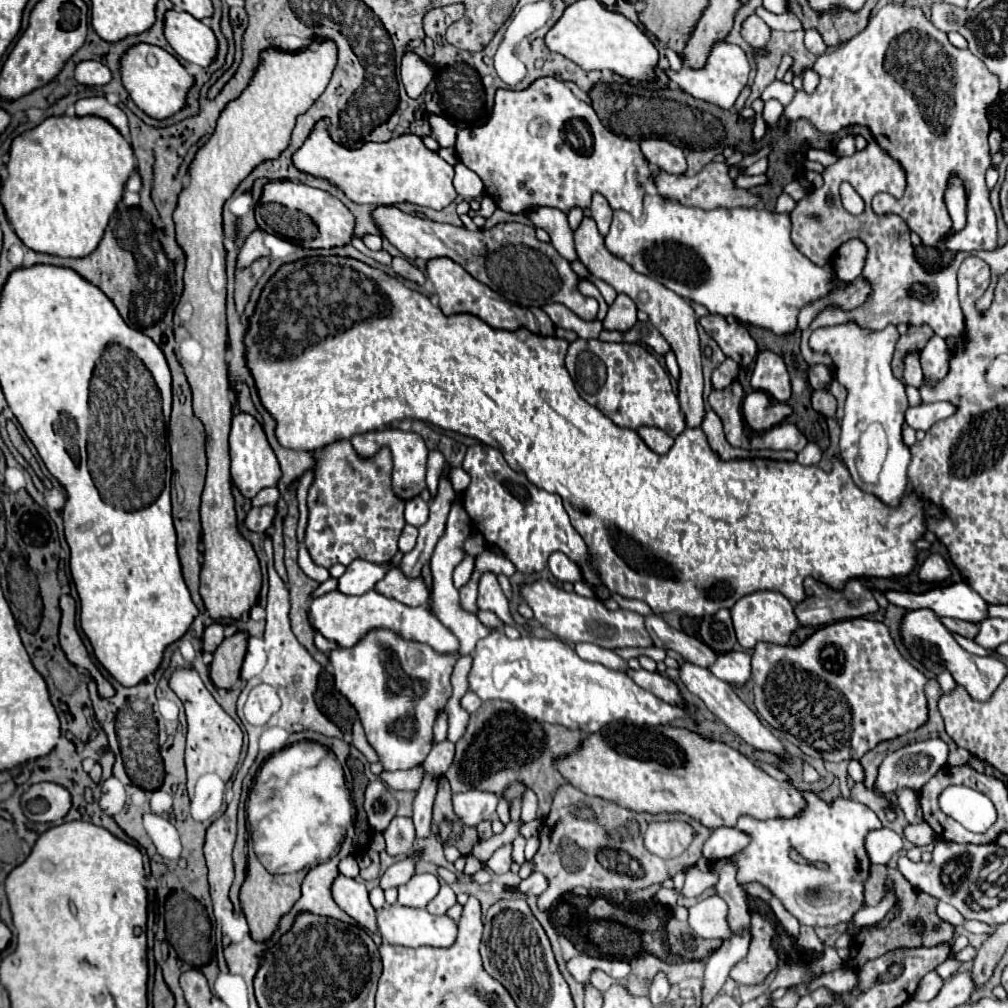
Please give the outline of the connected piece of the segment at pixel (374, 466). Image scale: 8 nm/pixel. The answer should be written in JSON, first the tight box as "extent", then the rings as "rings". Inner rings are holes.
{"extent":[305,439,405,567],"rings":[[[341,439],[315,451],[315,479],[309,487],[307,509],[309,521],[305,529],[305,547],[311,559],[321,567],[335,563],[349,565],[353,559],[367,559],[377,565],[393,561],[399,553],[397,539],[405,527],[401,501],[391,487],[393,459],[387,447],[373,457],[359,457],[351,441]]]}

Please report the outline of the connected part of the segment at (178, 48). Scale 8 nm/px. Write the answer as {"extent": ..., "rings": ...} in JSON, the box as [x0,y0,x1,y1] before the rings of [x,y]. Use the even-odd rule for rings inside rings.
{"extent":[165,9,217,67],"rings":[[[169,9],[165,13],[165,37],[179,57],[201,67],[207,67],[217,53],[213,31],[185,11]]]}

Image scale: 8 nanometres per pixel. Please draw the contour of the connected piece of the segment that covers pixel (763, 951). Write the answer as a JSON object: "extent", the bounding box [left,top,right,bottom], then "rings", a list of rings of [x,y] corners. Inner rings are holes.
{"extent":[731,911,777,985],"rings":[[[757,911],[753,913],[753,921],[751,921],[751,947],[749,947],[749,955],[745,959],[741,959],[733,969],[731,969],[731,977],[741,983],[741,985],[755,985],[761,983],[769,971],[775,969],[777,965],[777,953],[773,949],[773,925],[769,921],[765,921]]]}

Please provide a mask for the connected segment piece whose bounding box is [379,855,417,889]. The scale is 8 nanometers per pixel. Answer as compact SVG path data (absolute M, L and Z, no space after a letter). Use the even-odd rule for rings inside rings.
M411 855L411 857L405 857L397 863L393 863L379 879L379 887L381 889L389 889L389 887L399 887L403 883L407 883L411 879L411 875L415 873L415 861L417 861L417 855Z

